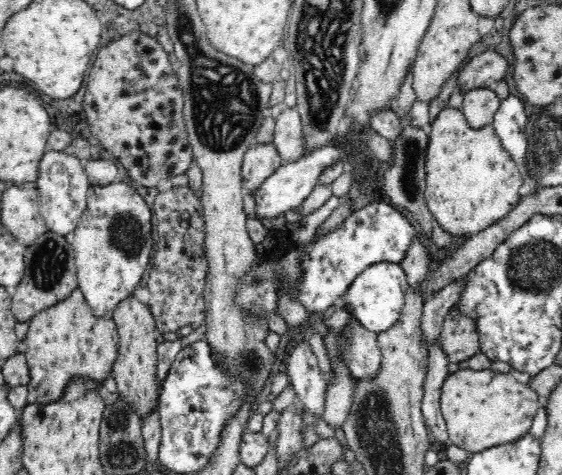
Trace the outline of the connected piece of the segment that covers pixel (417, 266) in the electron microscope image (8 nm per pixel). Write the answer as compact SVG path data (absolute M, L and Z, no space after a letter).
M414 239L410 243L410 247L406 251L406 257L403 257L399 264L403 267L409 289L414 290L414 292L420 292L430 271L428 269L428 251L423 246L423 243L419 242L419 239Z

